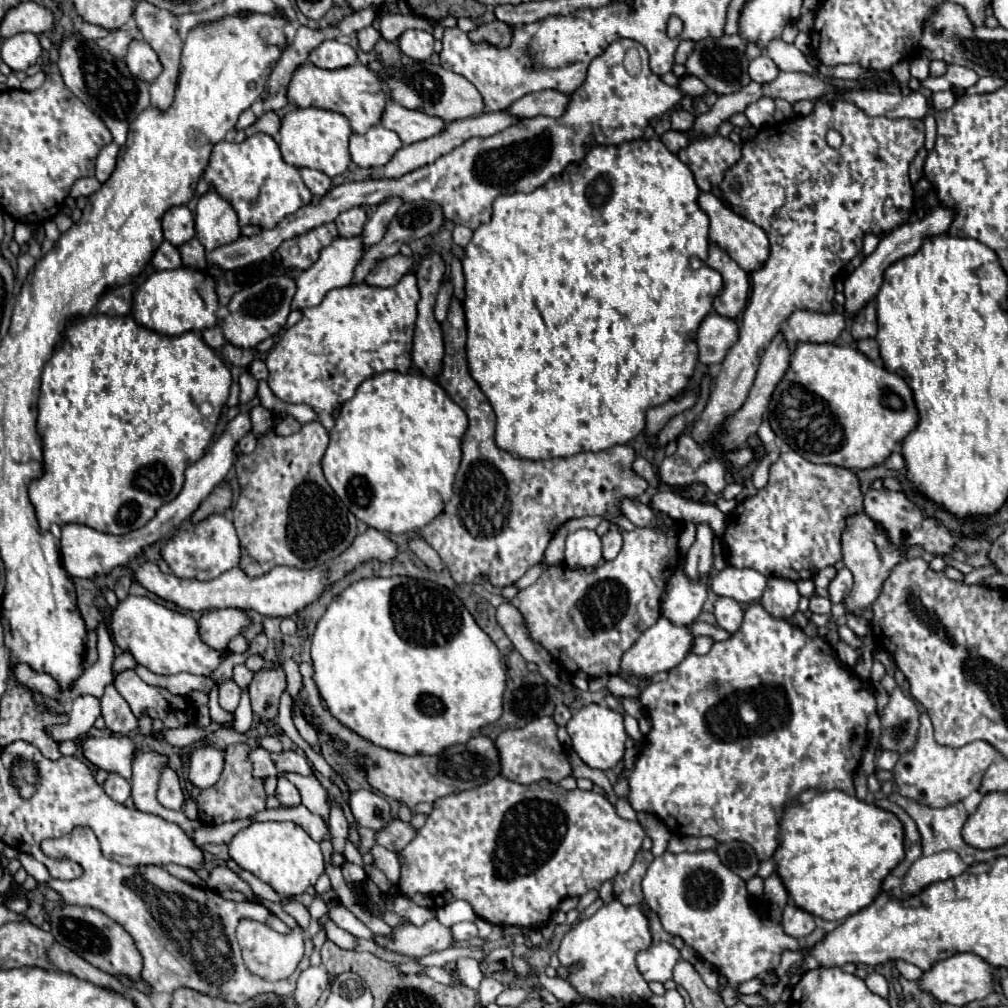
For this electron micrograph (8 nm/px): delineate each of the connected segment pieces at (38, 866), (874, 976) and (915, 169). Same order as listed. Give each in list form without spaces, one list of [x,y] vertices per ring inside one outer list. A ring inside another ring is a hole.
[[[19,853],[19,861],[21,861],[23,869],[25,869],[31,877],[35,877],[39,883],[47,883],[47,881],[51,879],[47,867],[45,867],[43,863],[39,863],[37,859],[33,859],[29,853]]]
[[[871,973],[871,975],[865,979],[865,983],[867,983],[867,987],[869,987],[875,995],[879,995],[879,997],[887,999],[889,987],[887,987],[887,981],[885,981],[885,977],[883,977],[883,975],[879,975],[879,973]]]
[[[921,149],[921,151],[917,153],[917,157],[913,159],[911,167],[909,167],[909,179],[913,181],[913,185],[923,177],[923,163],[925,163],[925,157],[927,157],[927,151]]]

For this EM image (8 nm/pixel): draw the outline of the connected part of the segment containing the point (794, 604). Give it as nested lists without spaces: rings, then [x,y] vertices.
[[[771,577],[761,597],[763,607],[777,619],[789,619],[799,607],[799,591],[795,581]]]

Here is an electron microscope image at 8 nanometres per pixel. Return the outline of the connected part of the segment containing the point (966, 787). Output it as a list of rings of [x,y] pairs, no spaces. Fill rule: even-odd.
[[[921,713],[919,739],[913,751],[899,757],[893,773],[899,793],[911,797],[929,807],[947,807],[957,801],[963,801],[969,793],[979,791],[983,773],[999,757],[999,751],[985,741],[973,741],[965,747],[945,747],[939,745],[933,737],[933,725],[927,713]]]

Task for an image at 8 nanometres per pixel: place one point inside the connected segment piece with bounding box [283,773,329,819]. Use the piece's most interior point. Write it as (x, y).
(315, 798)

